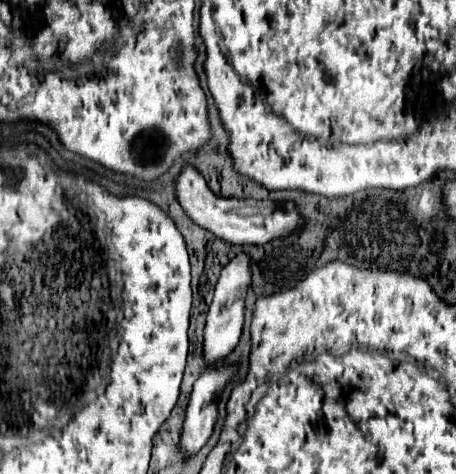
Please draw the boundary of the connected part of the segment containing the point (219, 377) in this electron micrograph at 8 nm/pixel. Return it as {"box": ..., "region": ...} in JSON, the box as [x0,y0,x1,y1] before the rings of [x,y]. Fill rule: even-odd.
{"box":[177,364,233,458],"region":[[[219,364],[217,368],[203,372],[195,382],[177,446],[177,452],[183,458],[193,458],[209,440],[217,420],[219,394],[223,392],[223,386],[233,372],[233,366]]]}

